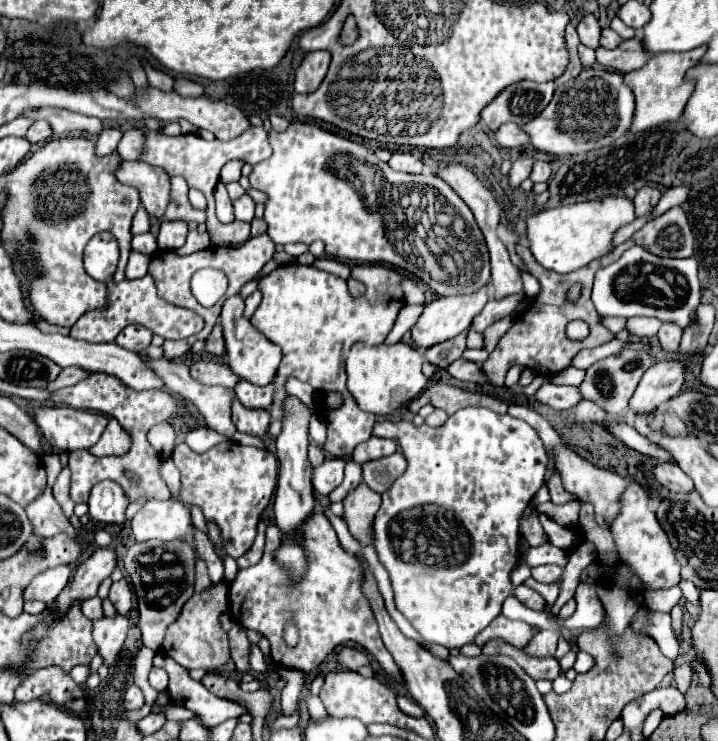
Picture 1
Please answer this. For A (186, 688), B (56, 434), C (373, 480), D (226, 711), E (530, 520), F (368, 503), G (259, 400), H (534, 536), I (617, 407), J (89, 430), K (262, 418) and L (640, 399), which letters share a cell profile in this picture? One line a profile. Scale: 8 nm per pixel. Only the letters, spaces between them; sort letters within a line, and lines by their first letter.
A D
B J
C
E H
F
G
I
K
L

